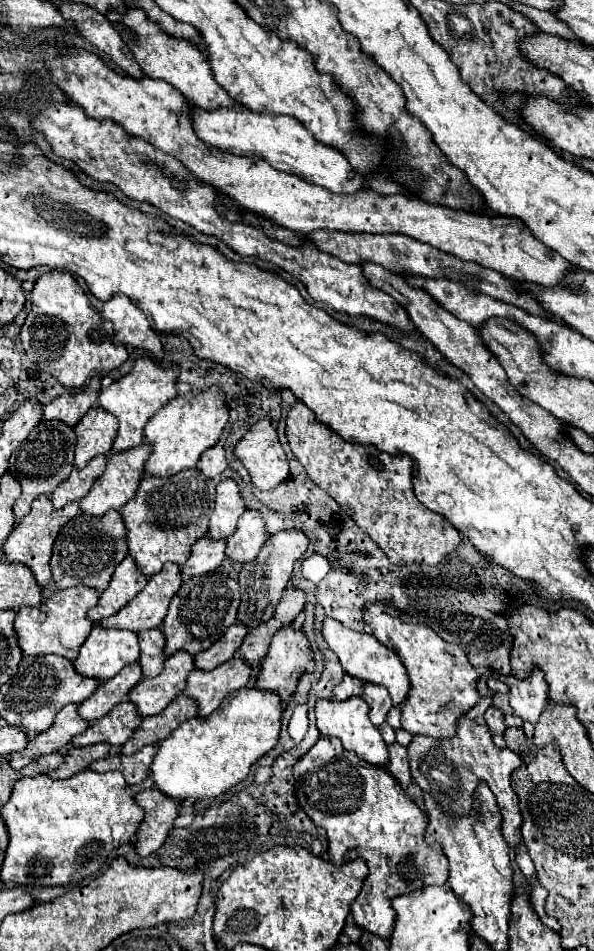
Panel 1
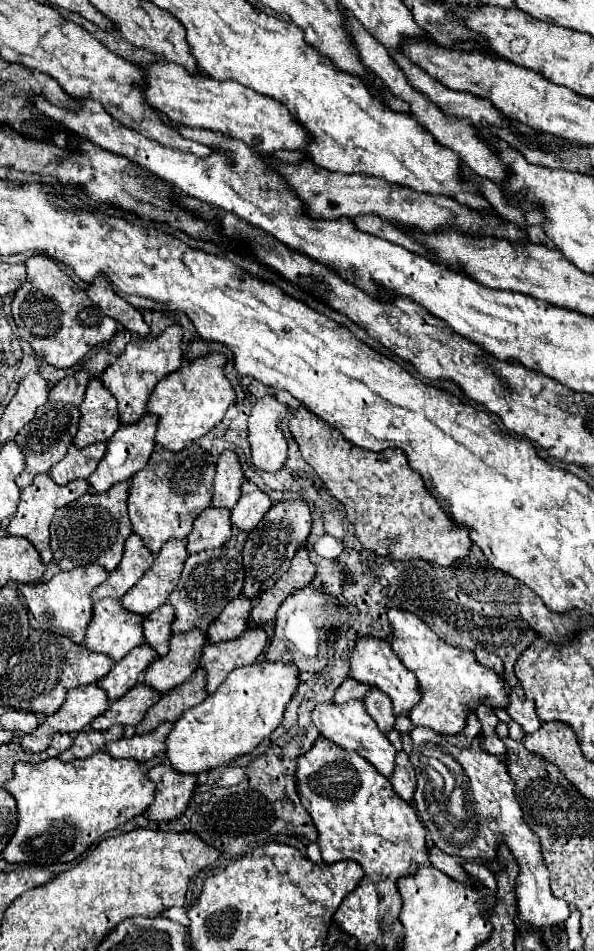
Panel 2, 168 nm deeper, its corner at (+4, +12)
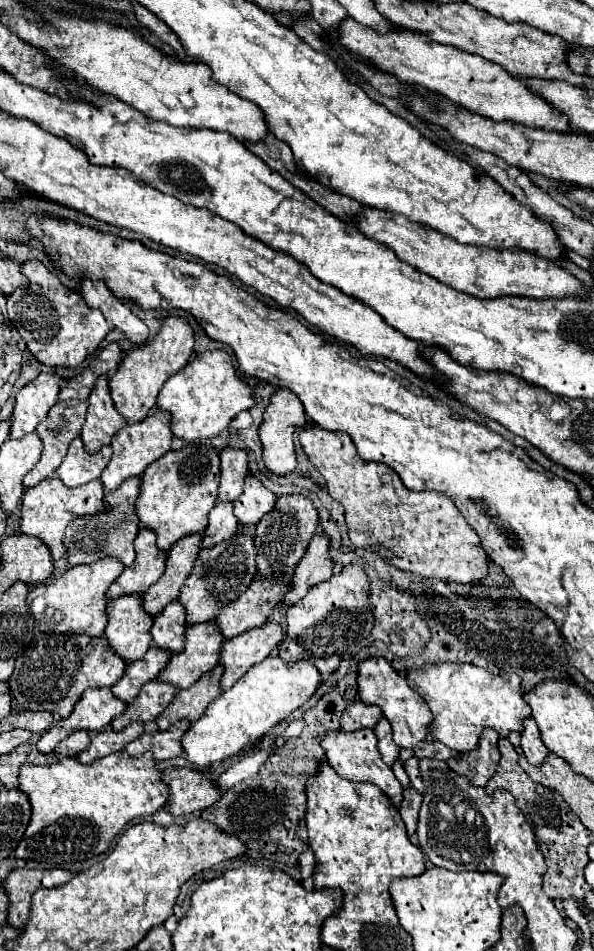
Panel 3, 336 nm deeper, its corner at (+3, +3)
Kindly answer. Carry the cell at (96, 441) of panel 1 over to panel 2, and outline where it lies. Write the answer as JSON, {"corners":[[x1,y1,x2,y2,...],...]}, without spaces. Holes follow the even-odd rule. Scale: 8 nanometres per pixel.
{"corners":[[91,379,87,385,87,393,81,409,81,421,79,431,73,439,75,445,87,447,99,441,107,441,117,429,119,429,119,413,117,413,117,401,115,397,105,389,101,379]]}

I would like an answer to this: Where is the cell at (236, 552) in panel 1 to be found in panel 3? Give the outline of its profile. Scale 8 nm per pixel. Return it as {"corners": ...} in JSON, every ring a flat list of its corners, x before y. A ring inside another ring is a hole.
{"corners":[[248,476,244,482,244,492,234,502,234,516,240,524,258,524,276,504,276,496,262,486,254,476]]}

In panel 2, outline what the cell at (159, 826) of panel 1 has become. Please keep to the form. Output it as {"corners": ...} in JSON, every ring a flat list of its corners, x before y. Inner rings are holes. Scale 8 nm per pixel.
{"corners":[[161,763,149,771,149,779,157,785,155,803,147,811,151,821,167,823,183,815,193,797,197,775,177,773,169,763]]}

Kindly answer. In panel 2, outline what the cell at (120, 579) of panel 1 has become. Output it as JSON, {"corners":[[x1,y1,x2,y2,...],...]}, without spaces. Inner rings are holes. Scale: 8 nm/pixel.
{"corners":[[131,533,131,537,125,543,123,561,117,565,115,571,109,573,105,583,101,583,97,589,91,591,91,599,93,601,103,599,103,597,121,599,151,567,153,559,155,559,155,555,151,555,151,551,145,547,143,539,137,533]]}

